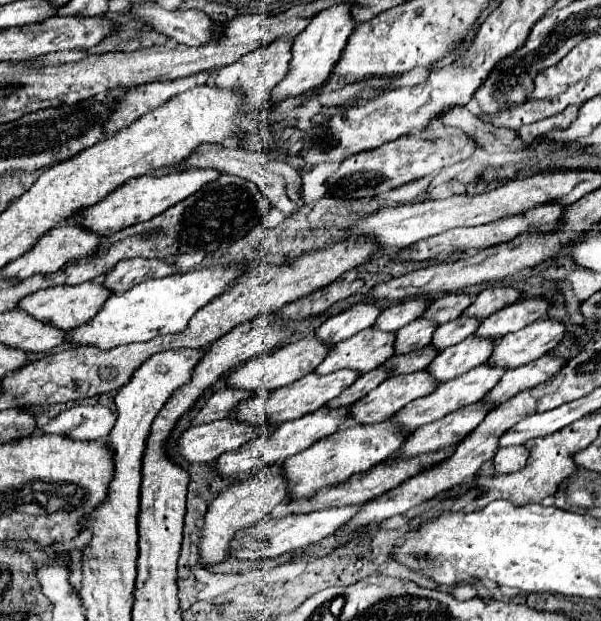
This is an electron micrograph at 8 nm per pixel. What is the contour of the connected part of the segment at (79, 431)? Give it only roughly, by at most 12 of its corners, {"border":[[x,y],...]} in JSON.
{"border":[[80,404],[38,424],[38,432],[104,440],[116,414]]}

